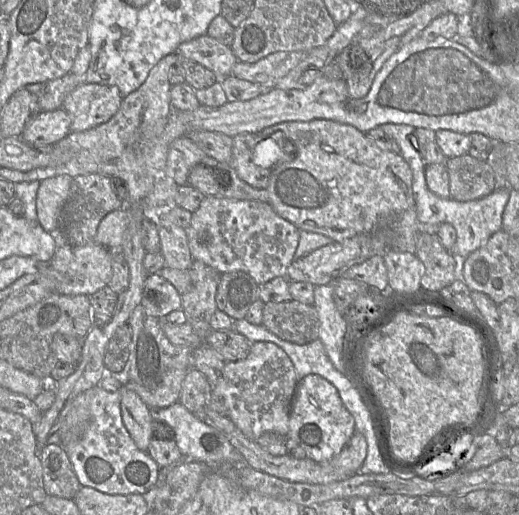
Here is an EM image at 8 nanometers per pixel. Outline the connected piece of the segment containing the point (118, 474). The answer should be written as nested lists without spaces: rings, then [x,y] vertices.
[[[99,385],[84,391],[90,410],[89,426],[81,439],[63,446],[81,485],[110,495],[147,494],[158,481],[159,466],[136,446],[124,426],[120,390],[109,392]]]

